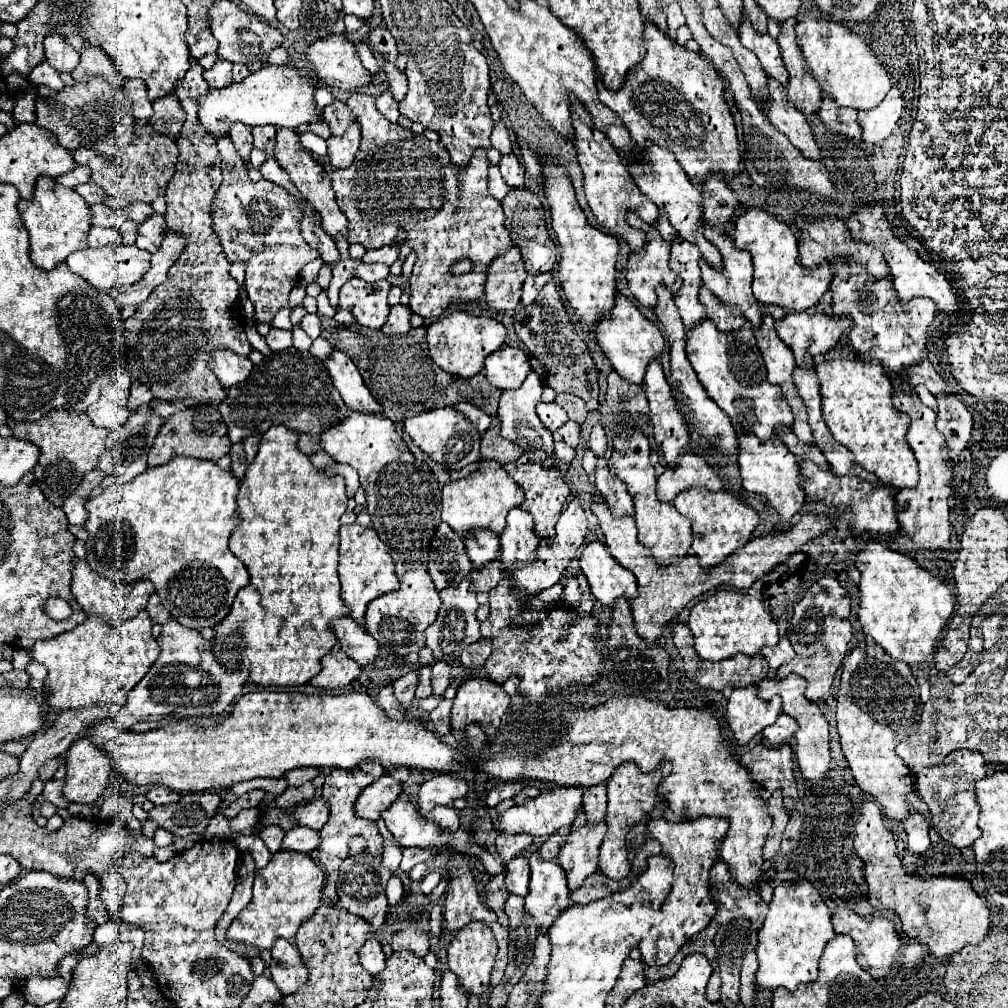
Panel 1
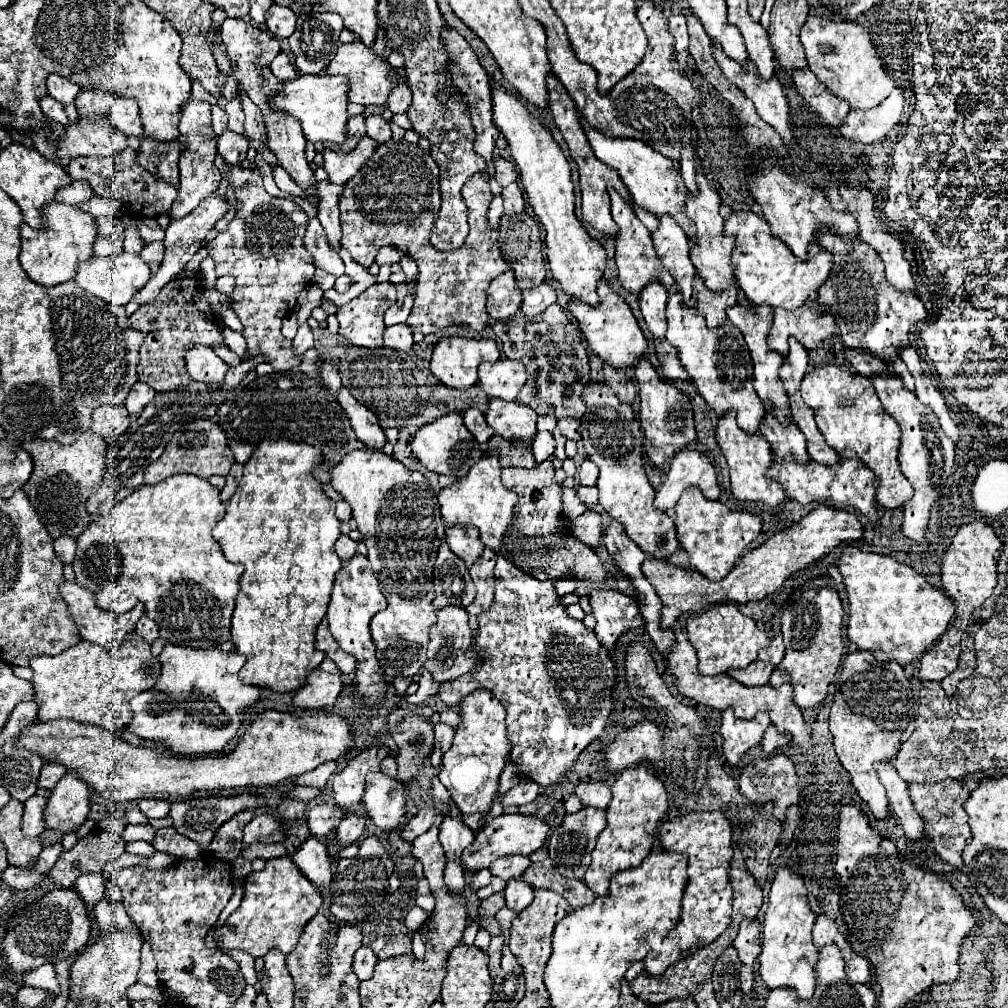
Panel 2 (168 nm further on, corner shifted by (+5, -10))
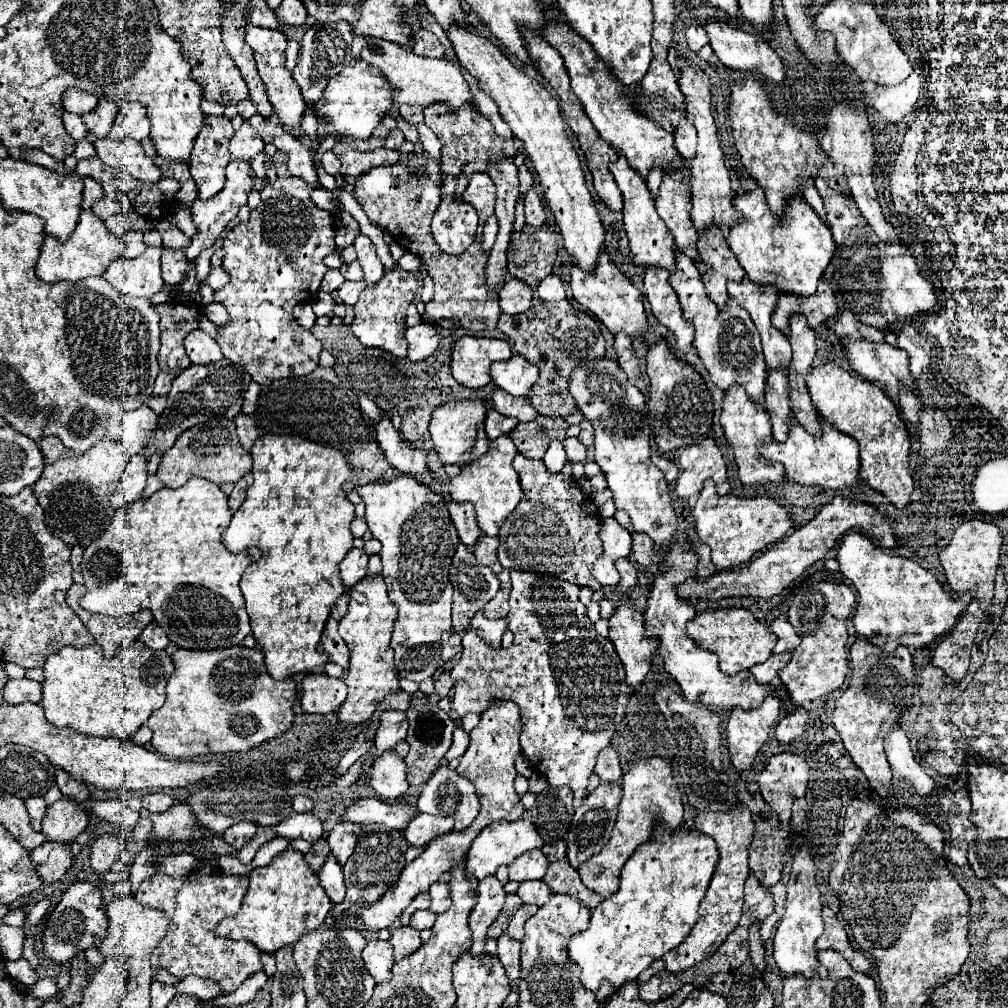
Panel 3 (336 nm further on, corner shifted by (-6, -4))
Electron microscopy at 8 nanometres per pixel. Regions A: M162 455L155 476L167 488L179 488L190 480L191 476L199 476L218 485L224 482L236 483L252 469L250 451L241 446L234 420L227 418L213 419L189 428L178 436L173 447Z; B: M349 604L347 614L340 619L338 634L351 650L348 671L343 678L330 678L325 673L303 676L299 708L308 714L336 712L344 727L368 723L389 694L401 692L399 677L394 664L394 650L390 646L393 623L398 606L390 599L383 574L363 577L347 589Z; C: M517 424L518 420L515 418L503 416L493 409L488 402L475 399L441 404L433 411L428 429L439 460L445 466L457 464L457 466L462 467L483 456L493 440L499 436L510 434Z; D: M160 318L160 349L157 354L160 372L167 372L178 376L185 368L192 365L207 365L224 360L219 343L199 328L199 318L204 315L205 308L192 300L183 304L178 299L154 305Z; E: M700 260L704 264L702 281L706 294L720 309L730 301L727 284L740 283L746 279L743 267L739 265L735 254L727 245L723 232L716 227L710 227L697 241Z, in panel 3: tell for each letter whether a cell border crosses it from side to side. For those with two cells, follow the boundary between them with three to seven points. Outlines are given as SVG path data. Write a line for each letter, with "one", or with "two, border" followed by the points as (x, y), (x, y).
A: one
B: two, border (343, 678), (342, 680), (347, 687), (347, 692), (345, 699), (336, 710), (337, 712)
C: two, border (489, 405), (485, 413), (483, 427), (486, 435), (492, 440)
D: two, border (198, 329), (193, 329), (183, 341), (186, 356), (192, 364)
E: one

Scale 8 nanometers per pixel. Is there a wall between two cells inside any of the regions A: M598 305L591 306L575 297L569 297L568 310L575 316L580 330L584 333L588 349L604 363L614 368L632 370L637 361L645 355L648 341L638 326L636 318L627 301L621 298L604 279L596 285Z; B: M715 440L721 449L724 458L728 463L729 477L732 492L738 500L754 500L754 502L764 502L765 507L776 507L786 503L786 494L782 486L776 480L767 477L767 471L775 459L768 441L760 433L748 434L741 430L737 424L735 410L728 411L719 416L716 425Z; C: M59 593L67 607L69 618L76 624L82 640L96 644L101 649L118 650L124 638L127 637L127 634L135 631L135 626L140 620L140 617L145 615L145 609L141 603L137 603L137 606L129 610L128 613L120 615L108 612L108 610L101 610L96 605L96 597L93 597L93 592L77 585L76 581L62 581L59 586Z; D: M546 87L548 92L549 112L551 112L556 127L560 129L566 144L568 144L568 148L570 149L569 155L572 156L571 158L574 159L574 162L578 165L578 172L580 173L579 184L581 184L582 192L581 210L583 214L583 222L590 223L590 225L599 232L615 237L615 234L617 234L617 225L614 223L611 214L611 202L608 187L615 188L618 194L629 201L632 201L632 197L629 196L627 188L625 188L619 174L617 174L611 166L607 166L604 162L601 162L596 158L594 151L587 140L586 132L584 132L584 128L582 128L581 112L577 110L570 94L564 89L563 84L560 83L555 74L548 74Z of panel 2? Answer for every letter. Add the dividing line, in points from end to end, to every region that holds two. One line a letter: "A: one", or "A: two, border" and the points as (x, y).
A: one
B: one
C: one
D: one

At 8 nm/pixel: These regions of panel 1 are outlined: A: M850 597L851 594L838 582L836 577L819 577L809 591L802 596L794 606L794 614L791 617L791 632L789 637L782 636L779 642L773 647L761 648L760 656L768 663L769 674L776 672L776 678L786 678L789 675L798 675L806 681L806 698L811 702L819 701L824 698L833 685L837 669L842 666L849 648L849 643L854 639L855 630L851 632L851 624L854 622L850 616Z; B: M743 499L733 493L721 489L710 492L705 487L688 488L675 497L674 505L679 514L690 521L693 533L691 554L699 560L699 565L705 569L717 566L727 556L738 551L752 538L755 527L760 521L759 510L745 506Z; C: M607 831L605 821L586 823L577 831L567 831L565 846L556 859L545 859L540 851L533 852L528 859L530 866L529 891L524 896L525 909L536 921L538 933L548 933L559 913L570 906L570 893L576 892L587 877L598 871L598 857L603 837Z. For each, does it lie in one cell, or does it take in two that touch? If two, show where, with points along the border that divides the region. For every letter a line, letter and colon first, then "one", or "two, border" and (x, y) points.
A: two, border (788, 637), (794, 650), (794, 655), (783, 663), (776, 672)
B: one
C: two, border (556, 858), (556, 861), (565, 873), (566, 886), (570, 892)

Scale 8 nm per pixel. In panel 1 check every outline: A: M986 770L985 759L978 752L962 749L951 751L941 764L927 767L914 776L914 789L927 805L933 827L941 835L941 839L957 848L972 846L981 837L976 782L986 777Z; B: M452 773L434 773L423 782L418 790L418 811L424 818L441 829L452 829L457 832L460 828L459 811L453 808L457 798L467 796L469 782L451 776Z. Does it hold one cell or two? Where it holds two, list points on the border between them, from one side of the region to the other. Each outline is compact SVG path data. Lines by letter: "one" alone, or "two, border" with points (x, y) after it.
A: one
B: two, border (452, 807), (440, 804), (435, 805), (423, 814)

